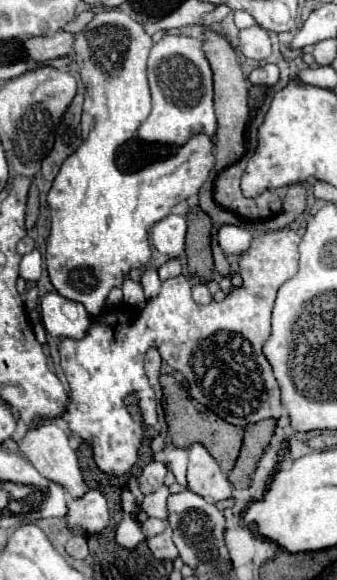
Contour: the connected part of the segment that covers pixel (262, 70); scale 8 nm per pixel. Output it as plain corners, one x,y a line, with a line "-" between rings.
271,62
257,66
251,74
249,74
249,82
259,82
261,86
273,86
279,80
279,68

